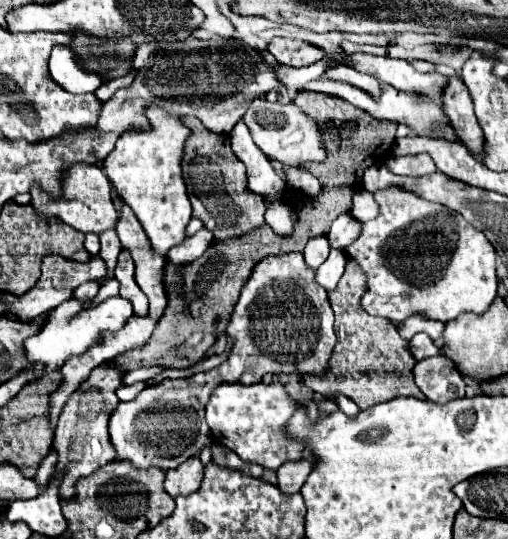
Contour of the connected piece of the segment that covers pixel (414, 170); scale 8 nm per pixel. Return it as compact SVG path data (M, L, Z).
M428 154L392 156L386 160L386 164L392 168L394 174L400 174L400 176L424 176L424 174L436 172L434 160Z

